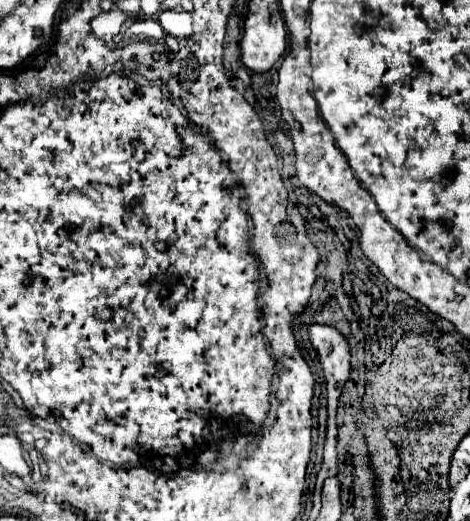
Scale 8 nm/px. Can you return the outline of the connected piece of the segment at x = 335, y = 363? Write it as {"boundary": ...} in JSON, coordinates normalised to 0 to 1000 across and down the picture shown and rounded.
{"boundary":[[[660,626],[660,656],[677,672],[689,702],[698,752],[728,756],[732,737],[745,729],[745,660],[740,649],[711,626]]]}

